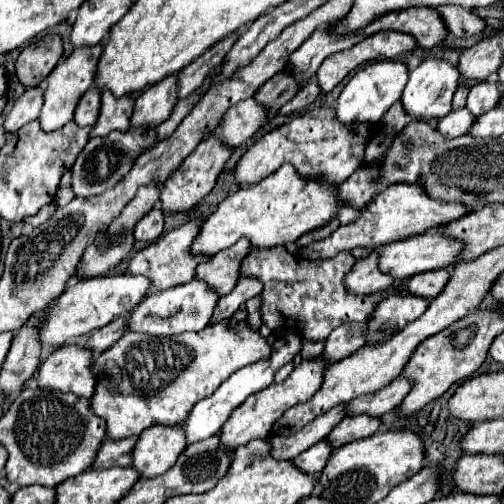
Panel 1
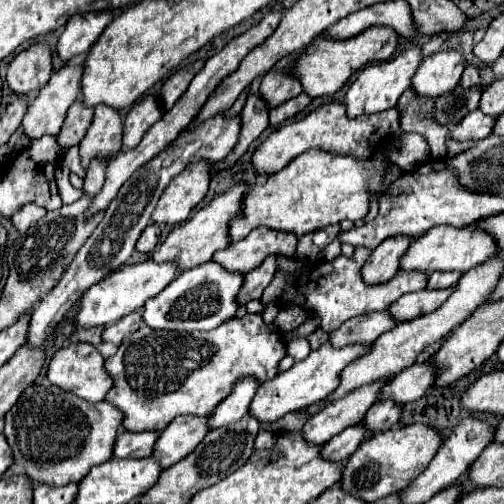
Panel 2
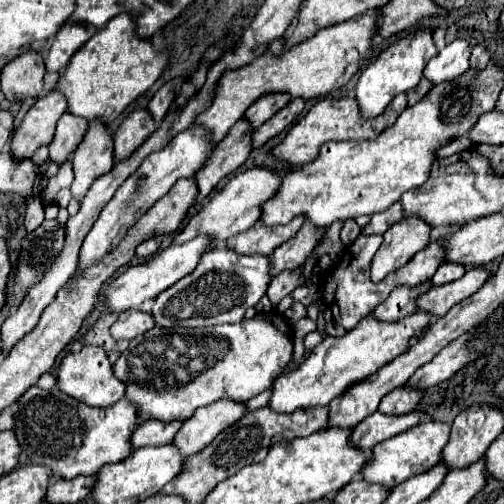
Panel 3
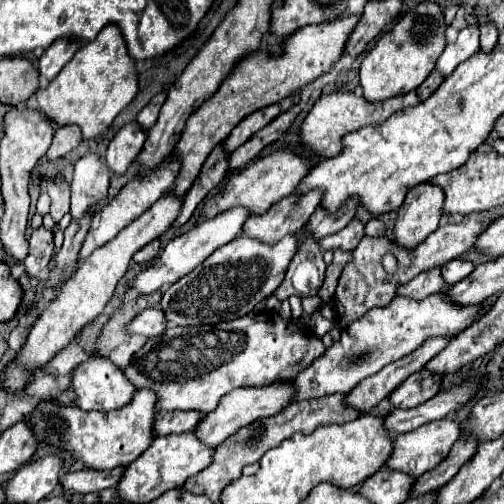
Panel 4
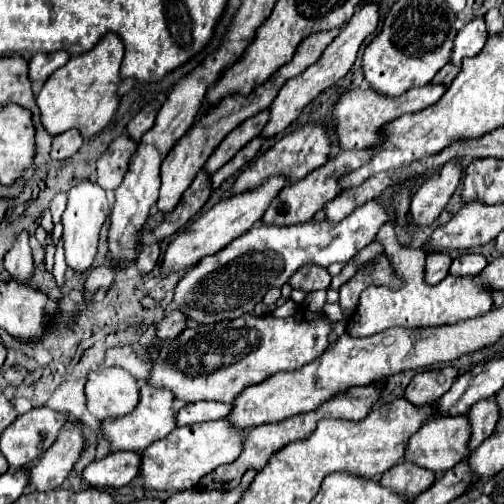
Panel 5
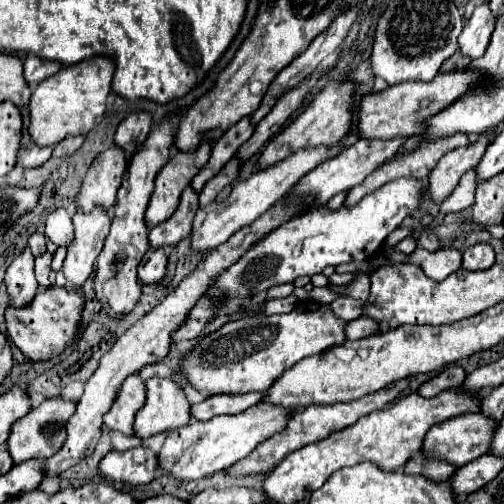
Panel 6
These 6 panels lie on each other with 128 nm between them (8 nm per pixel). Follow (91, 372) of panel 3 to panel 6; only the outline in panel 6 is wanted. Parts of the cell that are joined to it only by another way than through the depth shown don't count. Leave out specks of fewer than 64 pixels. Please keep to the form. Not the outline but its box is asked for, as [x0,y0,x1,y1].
[104,374,146,436]

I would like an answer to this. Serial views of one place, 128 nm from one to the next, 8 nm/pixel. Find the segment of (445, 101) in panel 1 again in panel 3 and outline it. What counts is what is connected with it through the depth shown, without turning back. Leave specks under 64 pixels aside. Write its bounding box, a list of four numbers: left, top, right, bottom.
[424,38,470,84]

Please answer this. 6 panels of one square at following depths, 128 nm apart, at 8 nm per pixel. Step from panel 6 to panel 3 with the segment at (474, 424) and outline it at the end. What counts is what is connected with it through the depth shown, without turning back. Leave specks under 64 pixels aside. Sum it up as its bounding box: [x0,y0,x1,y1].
[362,422,450,488]

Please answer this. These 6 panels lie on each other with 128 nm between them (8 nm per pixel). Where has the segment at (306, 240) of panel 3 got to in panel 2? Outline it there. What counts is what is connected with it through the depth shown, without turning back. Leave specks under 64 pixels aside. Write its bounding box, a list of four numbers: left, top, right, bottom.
[238,254,278,304]

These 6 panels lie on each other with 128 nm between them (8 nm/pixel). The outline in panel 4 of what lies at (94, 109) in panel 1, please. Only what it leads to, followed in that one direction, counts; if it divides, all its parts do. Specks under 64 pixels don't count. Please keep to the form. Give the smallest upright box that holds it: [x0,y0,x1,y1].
[46,126,82,160]

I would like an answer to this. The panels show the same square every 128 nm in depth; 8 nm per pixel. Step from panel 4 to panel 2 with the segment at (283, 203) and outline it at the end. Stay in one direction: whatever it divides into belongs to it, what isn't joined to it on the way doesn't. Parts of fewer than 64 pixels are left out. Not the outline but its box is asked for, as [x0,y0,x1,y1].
[214,228,298,274]

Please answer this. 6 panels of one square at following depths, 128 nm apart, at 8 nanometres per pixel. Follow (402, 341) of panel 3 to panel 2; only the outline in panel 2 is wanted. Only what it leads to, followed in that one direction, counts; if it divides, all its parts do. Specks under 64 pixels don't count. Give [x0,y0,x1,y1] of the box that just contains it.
[250,342,372,422]

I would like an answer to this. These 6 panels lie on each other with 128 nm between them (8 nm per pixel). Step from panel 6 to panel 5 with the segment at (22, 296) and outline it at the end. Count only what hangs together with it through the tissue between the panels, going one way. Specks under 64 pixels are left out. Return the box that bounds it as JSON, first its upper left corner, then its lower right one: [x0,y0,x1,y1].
[2,232,34,284]

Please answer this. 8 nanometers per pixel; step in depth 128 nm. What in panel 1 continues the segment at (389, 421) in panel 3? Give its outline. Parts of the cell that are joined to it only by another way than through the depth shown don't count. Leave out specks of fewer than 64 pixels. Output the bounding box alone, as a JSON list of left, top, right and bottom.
[294,440,334,474]

